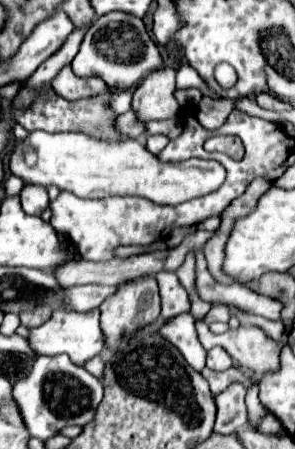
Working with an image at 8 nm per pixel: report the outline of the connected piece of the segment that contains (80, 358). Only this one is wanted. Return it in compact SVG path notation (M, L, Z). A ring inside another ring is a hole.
M92 309L88 313L54 311L52 317L44 325L30 329L30 335L28 335L30 349L36 355L52 355L52 357L66 353L72 359L72 363L84 367L86 361L90 361L92 357L100 355L102 349L104 349L104 337L102 337L102 329L100 329L98 317L100 317L98 309Z

